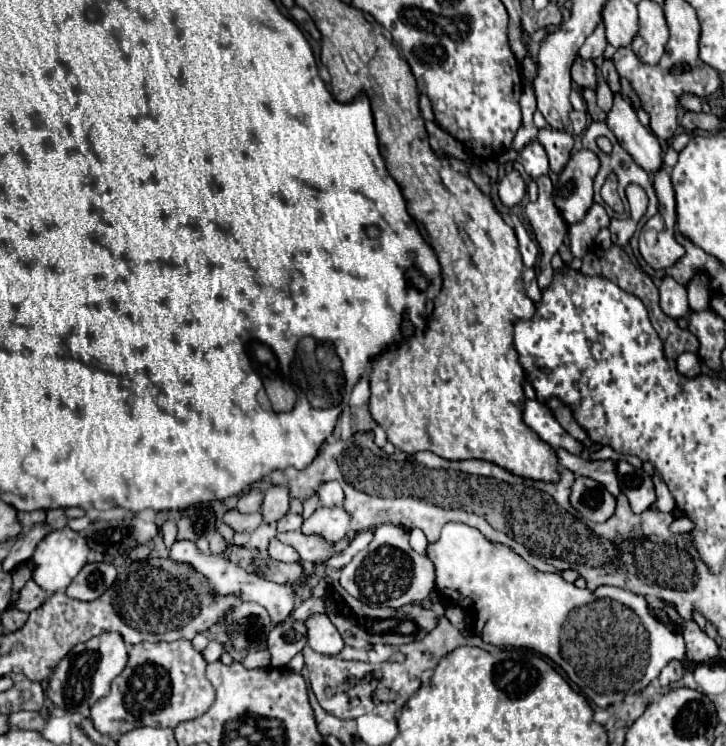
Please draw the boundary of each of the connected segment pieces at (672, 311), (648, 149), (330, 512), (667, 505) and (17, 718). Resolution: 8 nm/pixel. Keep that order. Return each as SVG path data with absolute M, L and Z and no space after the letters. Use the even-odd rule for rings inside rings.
M666 276L660 284L660 306L662 312L674 320L690 314L690 306L688 306L688 298L686 298L686 288L682 284L678 284L674 278Z
M614 94L606 124L618 138L620 146L638 162L638 166L646 172L656 172L662 168L662 148L658 138L650 128L640 124L634 108L620 94Z
M320 506L316 512L304 520L302 524L304 534L320 534L330 542L338 542L350 532L350 514L342 506Z
M654 474L654 490L656 490L656 500L654 500L654 506L656 510L660 512L672 512L674 510L674 498L668 490L668 486L662 482L662 478L658 474Z
M16 712L10 716L12 728L24 728L24 730L42 730L46 718L40 712Z

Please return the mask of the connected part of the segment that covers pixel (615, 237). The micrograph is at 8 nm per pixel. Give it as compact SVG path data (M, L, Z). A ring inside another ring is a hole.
M628 218L628 220L612 220L612 224L610 224L612 244L624 248L628 244L628 240L632 238L634 230L636 230L636 222L632 218Z

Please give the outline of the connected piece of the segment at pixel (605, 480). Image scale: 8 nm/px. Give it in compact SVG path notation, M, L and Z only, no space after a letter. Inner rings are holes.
M556 448L554 452L556 452L556 456L558 456L558 464L560 464L560 466L568 468L570 472L574 472L574 474L578 474L578 476L594 478L596 482L600 482L602 486L606 486L606 490L608 490L612 496L618 496L618 494L620 494L614 460L606 460L606 462L600 462L600 460L582 460L580 456L570 454L570 452L562 450L562 448Z

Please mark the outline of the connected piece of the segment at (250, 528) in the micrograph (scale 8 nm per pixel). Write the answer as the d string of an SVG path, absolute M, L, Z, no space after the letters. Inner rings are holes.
M230 510L224 514L224 522L230 524L236 532L254 532L264 520L260 512L254 514L242 514L238 510Z

